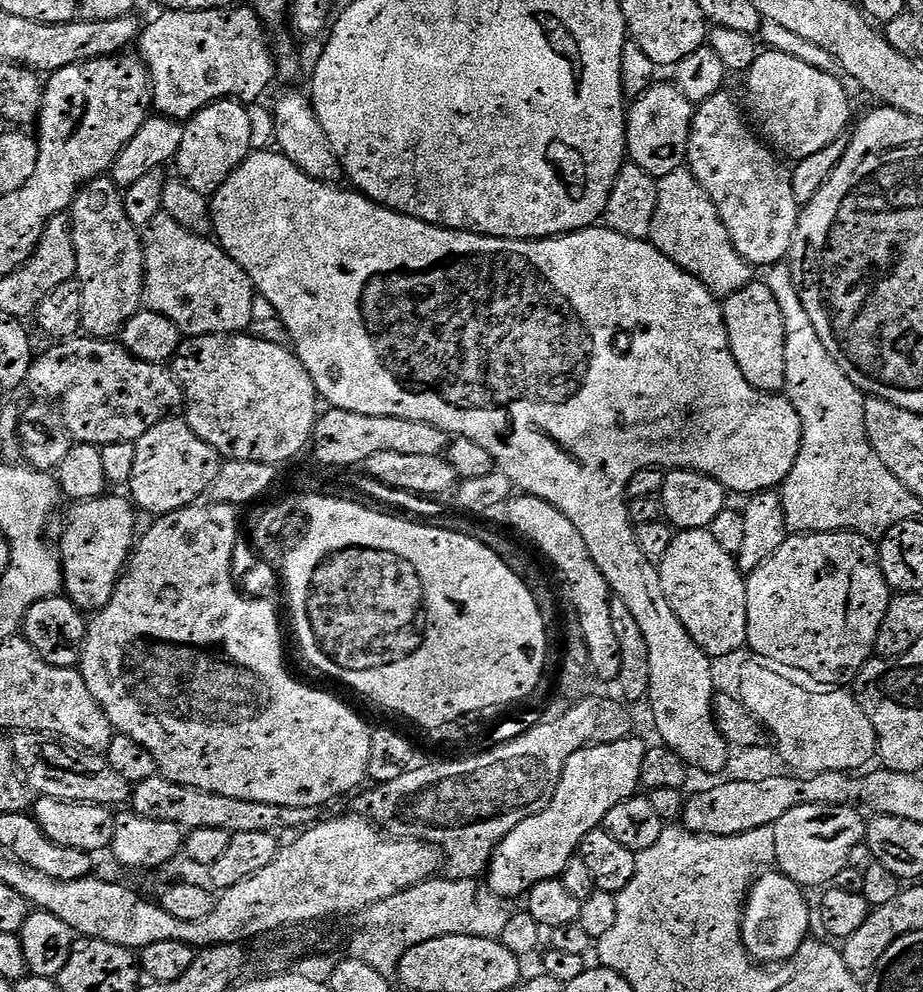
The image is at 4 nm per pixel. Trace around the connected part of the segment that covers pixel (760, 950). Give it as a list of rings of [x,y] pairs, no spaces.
[[[772,870],[761,871],[753,879],[748,898],[744,901],[744,921],[740,924],[748,952],[760,962],[788,960],[796,951],[799,953],[805,947],[808,923],[814,920],[813,913],[812,916],[808,913],[808,900],[803,892],[805,889],[783,870],[768,871]]]

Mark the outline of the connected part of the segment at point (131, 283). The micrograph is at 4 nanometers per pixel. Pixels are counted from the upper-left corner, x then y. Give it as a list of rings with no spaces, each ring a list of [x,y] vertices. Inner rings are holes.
[[[111,175],[97,176],[88,181],[77,191],[72,199],[70,209],[72,221],[72,237],[76,251],[76,275],[82,290],[84,303],[83,331],[93,338],[116,338],[123,333],[126,322],[134,318],[136,312],[141,311],[142,297],[144,295],[144,241],[141,229],[126,218],[124,194]]]

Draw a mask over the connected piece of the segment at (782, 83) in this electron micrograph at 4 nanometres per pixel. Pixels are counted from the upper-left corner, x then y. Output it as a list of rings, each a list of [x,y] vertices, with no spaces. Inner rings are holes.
[[[764,50],[748,68],[747,115],[755,131],[781,157],[793,156],[796,162],[829,147],[849,131],[848,119],[852,116],[848,96],[836,78],[833,73],[808,65],[802,58]]]

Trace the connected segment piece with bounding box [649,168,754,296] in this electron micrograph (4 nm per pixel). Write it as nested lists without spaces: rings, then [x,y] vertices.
[[[686,168],[661,177],[657,184],[658,206],[649,241],[685,272],[691,273],[713,293],[728,296],[753,281],[753,267],[734,250],[729,232],[712,199]]]

